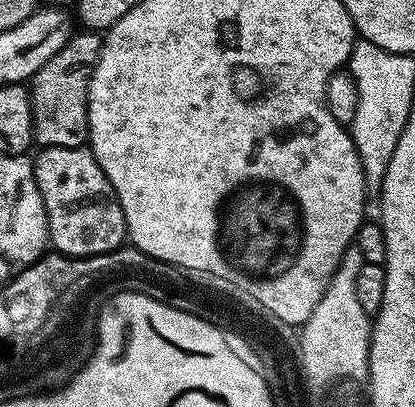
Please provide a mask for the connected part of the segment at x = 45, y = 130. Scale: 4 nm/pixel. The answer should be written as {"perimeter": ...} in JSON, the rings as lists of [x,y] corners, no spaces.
{"perimeter":[[[86,29],[72,34],[68,41],[41,70],[29,80],[31,112],[33,113],[34,142],[44,147],[81,147],[89,139],[89,85],[99,60],[103,40]]]}

